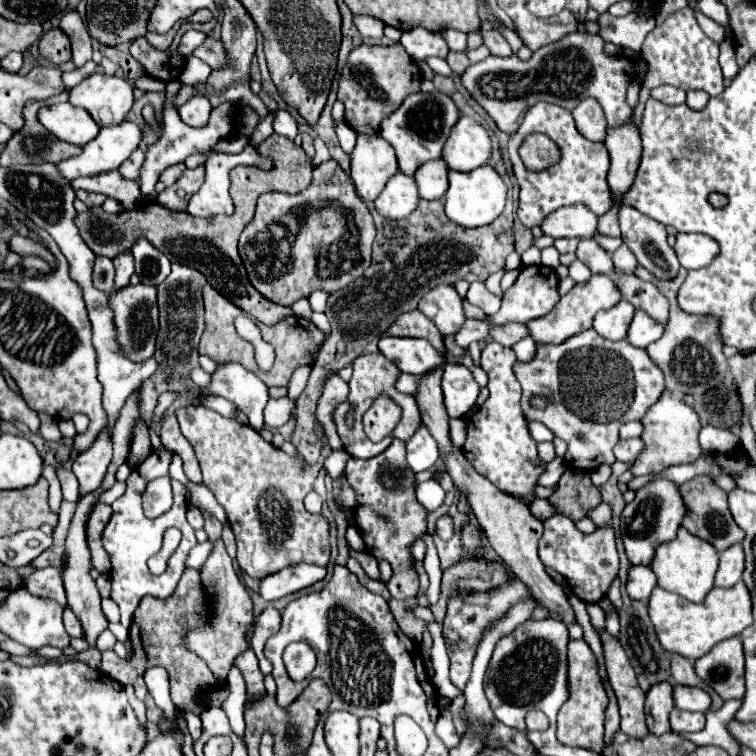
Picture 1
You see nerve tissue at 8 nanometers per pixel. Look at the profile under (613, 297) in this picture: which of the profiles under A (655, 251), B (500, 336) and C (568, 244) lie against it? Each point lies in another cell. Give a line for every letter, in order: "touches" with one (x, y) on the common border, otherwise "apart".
A: apart
B: touches (528, 329)
C: apart

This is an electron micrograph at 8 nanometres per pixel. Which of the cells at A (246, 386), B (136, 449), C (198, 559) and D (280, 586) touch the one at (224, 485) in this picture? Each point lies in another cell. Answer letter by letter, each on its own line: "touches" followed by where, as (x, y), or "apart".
A: touches (253, 428)
B: apart
C: apart
D: touches (292, 565)

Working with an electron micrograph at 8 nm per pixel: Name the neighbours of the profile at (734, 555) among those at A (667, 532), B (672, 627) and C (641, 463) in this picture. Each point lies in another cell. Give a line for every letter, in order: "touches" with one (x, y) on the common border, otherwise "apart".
A: apart
B: touches (729, 587)
C: apart

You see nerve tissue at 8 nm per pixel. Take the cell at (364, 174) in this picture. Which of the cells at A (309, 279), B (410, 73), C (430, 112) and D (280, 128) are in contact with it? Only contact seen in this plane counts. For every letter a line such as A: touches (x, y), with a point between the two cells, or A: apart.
A: touches (354, 187)
B: touches (367, 134)
C: touches (392, 149)
D: apart

